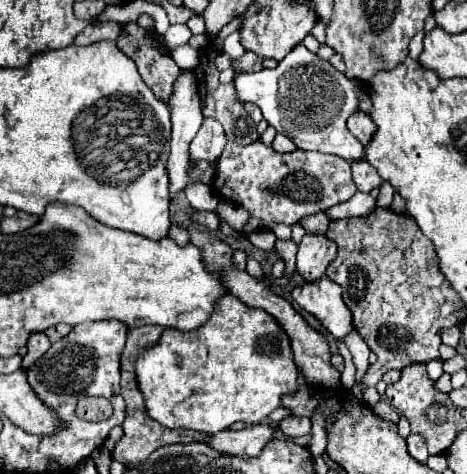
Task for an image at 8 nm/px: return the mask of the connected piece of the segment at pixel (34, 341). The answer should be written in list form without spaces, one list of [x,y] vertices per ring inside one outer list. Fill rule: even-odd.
[[[34,333],[34,335],[30,335],[26,347],[28,347],[28,355],[22,359],[22,369],[24,371],[28,371],[32,367],[32,363],[36,359],[40,359],[48,351],[50,341],[48,341],[48,337],[44,333]]]

